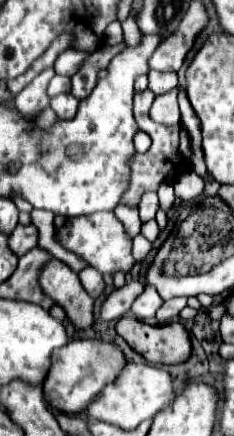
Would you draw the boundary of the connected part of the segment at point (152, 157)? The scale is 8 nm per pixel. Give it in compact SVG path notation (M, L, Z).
M144 90L144 92L138 92L134 96L134 118L140 126L140 130L144 130L146 134L150 134L152 138L152 146L148 152L136 153L134 155L134 162L130 162L130 168L132 168L132 178L130 178L130 188L128 192L124 194L122 202L124 204L130 204L130 206L136 206L140 196L148 190L158 190L158 184L166 178L172 178L172 176L178 176L180 172L184 172L186 168L190 168L190 142L186 140L186 130L184 126L166 126L166 124L158 124L150 118L150 106L152 106L152 100L154 100L154 92L150 90Z

